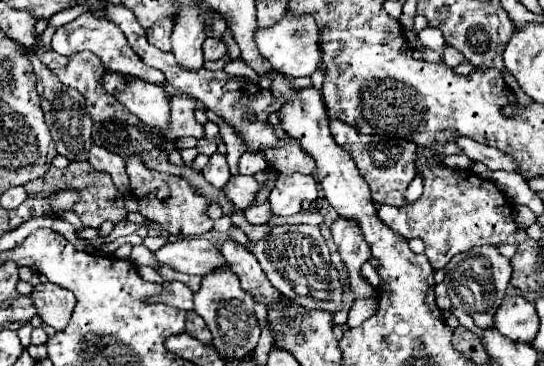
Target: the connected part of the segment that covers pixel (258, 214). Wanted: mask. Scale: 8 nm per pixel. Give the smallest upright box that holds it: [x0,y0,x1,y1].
[245,203,271,225]

